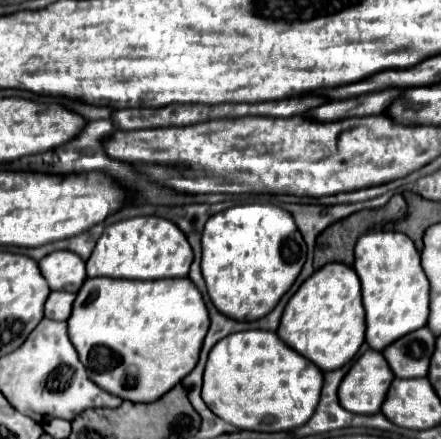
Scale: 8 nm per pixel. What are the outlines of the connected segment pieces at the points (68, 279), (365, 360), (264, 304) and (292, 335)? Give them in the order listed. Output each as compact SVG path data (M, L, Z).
M59 250L45 256L39 262L39 268L51 290L77 292L87 278L85 262L69 250Z
M367 350L343 378L339 386L339 402L353 414L377 414L393 378L383 354Z
M273 204L235 206L213 214L205 222L201 234L201 246L203 246L201 272L207 282L211 302L215 304L217 310L221 310L221 314L231 316L233 320L249 320L249 322L267 316L277 306L281 296L297 280L307 254L307 246L293 222L293 216L287 210Z
M329 262L307 278L285 306L279 338L293 350L303 354L323 372L347 364L365 340L365 312L361 304L359 276L347 264Z

